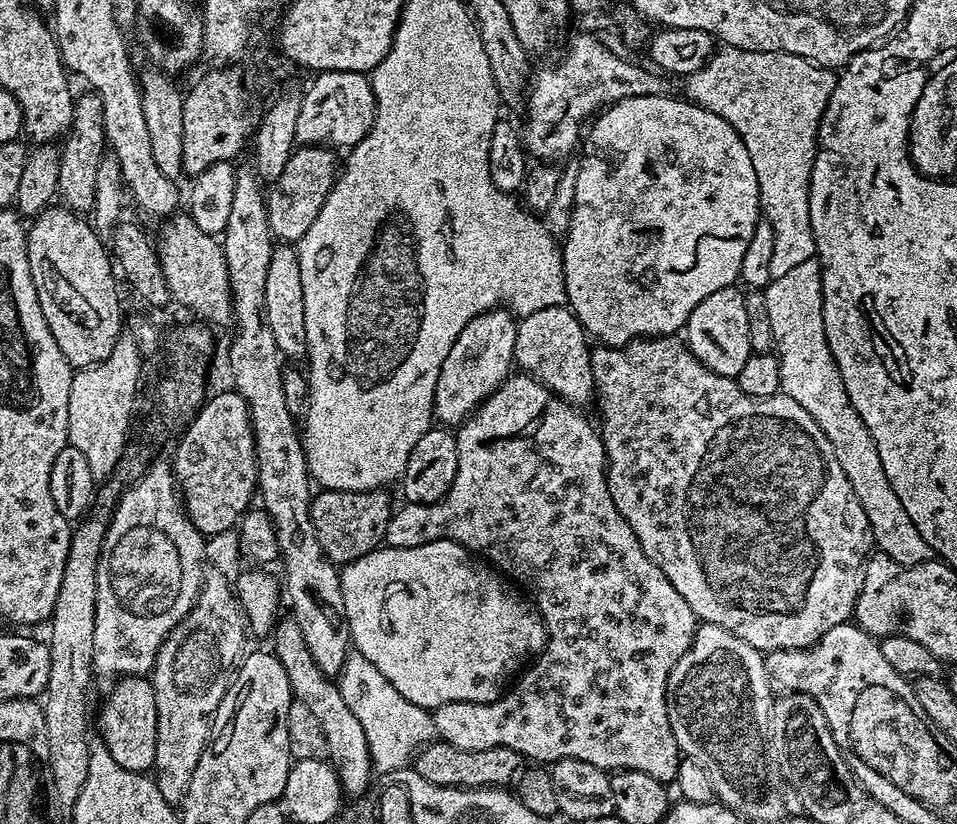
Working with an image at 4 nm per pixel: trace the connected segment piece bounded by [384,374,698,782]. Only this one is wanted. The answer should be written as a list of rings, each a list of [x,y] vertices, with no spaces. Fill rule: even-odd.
[[[509,375],[508,379],[500,383],[499,388],[490,393],[487,400],[455,429],[454,435],[458,446],[458,474],[454,474],[454,482],[450,486],[450,490],[437,504],[405,503],[404,508],[397,507],[386,526],[384,544],[389,548],[426,546],[430,542],[438,542],[439,540],[453,540],[456,544],[461,544],[463,548],[467,548],[469,552],[483,558],[491,567],[503,573],[509,581],[519,585],[534,601],[536,611],[544,619],[545,633],[554,634],[554,638],[558,638],[556,648],[554,648],[554,644],[545,639],[544,650],[533,663],[537,664],[532,669],[529,667],[515,681],[517,684],[513,692],[505,691],[499,700],[493,700],[491,704],[450,702],[435,709],[432,712],[432,720],[436,724],[436,736],[439,739],[446,741],[450,746],[458,746],[458,750],[466,750],[467,752],[506,746],[517,752],[522,758],[528,759],[529,756],[534,760],[532,762],[539,762],[544,766],[551,766],[555,760],[562,758],[578,758],[582,762],[590,762],[590,766],[603,768],[609,774],[619,771],[641,772],[655,780],[672,782],[675,781],[678,774],[682,753],[674,738],[674,730],[670,726],[666,686],[670,670],[674,670],[674,662],[678,662],[678,658],[682,658],[682,654],[686,654],[686,650],[694,638],[698,621],[690,610],[686,598],[682,598],[682,594],[678,594],[678,590],[674,590],[674,586],[668,581],[666,574],[662,574],[662,570],[658,570],[658,566],[654,566],[654,562],[650,562],[650,558],[646,558],[646,550],[642,550],[634,530],[630,530],[626,518],[622,518],[614,498],[610,498],[604,441],[600,439],[600,433],[594,427],[593,421],[591,424],[580,412],[583,411],[579,407],[567,404],[565,400],[555,396],[552,389],[539,384],[533,376]]]

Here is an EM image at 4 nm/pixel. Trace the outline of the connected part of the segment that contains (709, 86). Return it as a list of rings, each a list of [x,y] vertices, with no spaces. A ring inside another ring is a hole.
[[[725,47],[723,51],[721,56],[713,55],[696,73],[687,75],[683,81],[683,95],[699,108],[710,110],[730,122],[730,126],[734,126],[734,130],[742,138],[750,154],[750,162],[754,162],[754,174],[758,174],[763,219],[772,227],[774,254],[770,257],[770,274],[772,278],[782,278],[782,274],[795,270],[799,264],[816,256],[816,243],[810,226],[808,191],[812,163],[818,147],[820,122],[828,103],[824,100],[824,92],[812,92],[812,88],[816,88],[816,72],[812,72],[811,60],[791,56],[789,52],[745,52],[739,56],[735,48]],[[740,64],[748,68],[748,72],[740,72]],[[776,84],[784,88],[780,96],[776,96],[776,92],[768,92],[768,88],[776,88]]]

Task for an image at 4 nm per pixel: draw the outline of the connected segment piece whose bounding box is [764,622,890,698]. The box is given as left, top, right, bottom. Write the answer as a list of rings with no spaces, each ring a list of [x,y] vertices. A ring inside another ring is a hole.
[[[845,622],[826,630],[816,644],[808,648],[795,648],[789,652],[769,652],[764,656],[768,682],[781,693],[801,692],[814,698],[816,690],[830,690],[830,676],[836,666],[890,666],[882,655],[880,640],[862,631],[859,624]]]

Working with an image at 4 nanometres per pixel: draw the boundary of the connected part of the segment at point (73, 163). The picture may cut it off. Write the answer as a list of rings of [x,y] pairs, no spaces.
[[[85,93],[73,101],[74,118],[71,129],[65,135],[60,148],[58,172],[57,197],[65,207],[77,214],[86,214],[92,209],[94,190],[97,188],[98,166],[106,152],[102,100],[96,93]]]

